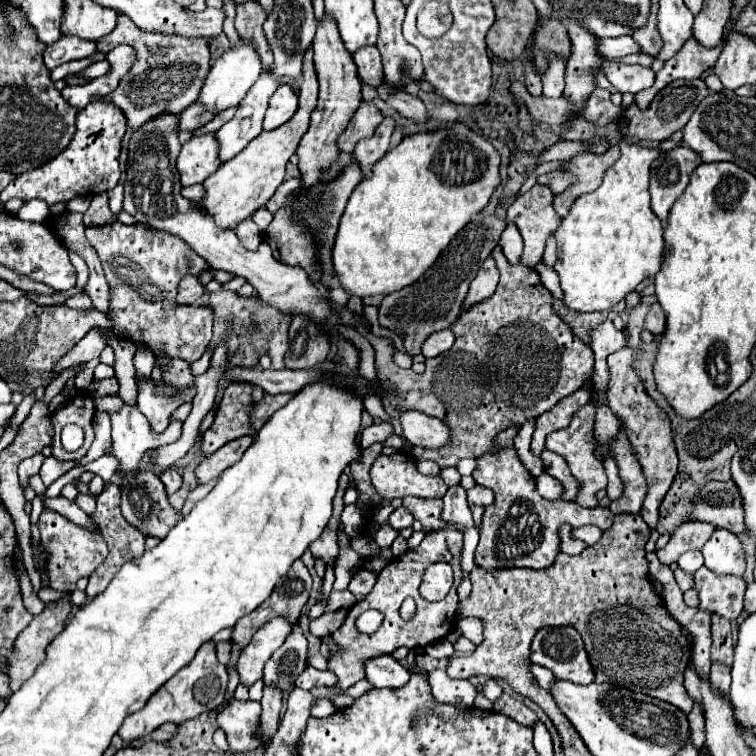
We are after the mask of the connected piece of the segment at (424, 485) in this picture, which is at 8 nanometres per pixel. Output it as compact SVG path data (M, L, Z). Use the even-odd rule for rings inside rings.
M395 452L391 456L381 454L371 470L371 484L383 498L443 498L447 492L445 482L439 476L423 476L415 468L415 460L409 454Z

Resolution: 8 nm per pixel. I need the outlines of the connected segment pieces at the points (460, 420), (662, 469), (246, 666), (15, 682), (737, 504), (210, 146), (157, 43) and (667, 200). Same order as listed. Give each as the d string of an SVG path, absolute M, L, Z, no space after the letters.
M499 246L493 250L493 258L501 270L495 294L481 302L481 306L473 306L473 310L465 310L459 316L451 326L451 332L455 334L453 348L429 358L423 376L395 366L395 348L365 330L347 308L339 308L341 316L373 344L381 382L399 390L397 396L383 398L387 414L397 418L397 410L421 410L427 416L443 420L453 432L451 442L442 448L414 447L412 450L415 459L433 460L440 468L456 467L460 459L479 458L481 454L487 454L487 450L491 452L499 432L509 426L521 426L551 410L561 398L579 390L593 376L591 348L585 346L553 312L553 298L549 290L543 288L537 272L521 264L509 264Z
M621 348L613 354L609 354L607 364L609 364L609 372L611 372L611 380L609 380L609 390L607 390L607 400L609 400L609 408L619 416L621 426L625 428L631 446L635 450L635 456L643 468L645 480L647 480L647 494L645 494L645 504L641 508L641 516L647 522L649 530L655 530L657 518L659 518L659 504L663 500L663 496L667 494L675 474L677 474L677 452L673 450L673 438L671 438L671 428L669 428L669 420L663 414L663 410L647 396L647 392L643 390L643 382L639 380L639 376L633 370L633 350L629 348Z
M273 618L271 622L267 622L265 626L261 626L255 632L253 640L241 650L239 660L235 664L241 684L251 686L253 682L257 682L261 678L265 662L277 650L277 646L281 646L281 642L285 642L291 628L293 628L293 624L285 622L285 618Z
M69 596L55 602L53 606L47 606L39 616L35 616L31 620L31 624L17 636L15 646L11 650L11 654L7 656L7 666L5 666L5 674L9 676L9 688L11 692L15 692L27 678L33 676L35 668L41 664L41 658L45 656L45 646L49 646L49 642L65 628L65 620L71 614L73 606L69 604Z
M707 482L701 490L705 500L699 498L693 504L693 520L703 520L715 524L717 528L727 528L733 534L745 534L745 514L743 514L743 498L737 490L735 482Z
M213 134L191 138L179 152L177 172L181 186L201 184L207 180L221 162L217 162L217 142L213 142Z
M119 14L115 30L105 38L97 40L97 52L107 54L119 44L127 44L135 50L135 62L131 70L119 80L119 86L111 94L93 96L91 102L109 100L123 112L127 126L139 130L145 122L161 114L181 114L187 106L191 106L197 100L197 94L201 92L201 82L209 72L207 40L141 30L139 26L129 22L125 14Z
M677 148L661 158L657 158L651 166L651 210L657 214L661 222L667 222L669 210L677 196L685 190L691 172L701 164L701 158L689 148Z

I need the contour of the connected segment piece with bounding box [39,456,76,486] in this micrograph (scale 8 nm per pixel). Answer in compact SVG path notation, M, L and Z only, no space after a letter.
M47 456L47 458L43 460L43 466L41 466L39 474L41 474L45 486L51 486L59 476L63 476L65 472L72 469L75 465L75 460L70 461L69 464L69 462L59 462L59 460L55 460L53 456Z

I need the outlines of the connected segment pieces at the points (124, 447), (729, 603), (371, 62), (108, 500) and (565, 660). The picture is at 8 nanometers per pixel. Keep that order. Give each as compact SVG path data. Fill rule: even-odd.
M123 404L119 412L111 412L111 436L113 456L119 458L119 472L127 474L139 468L139 462L147 450L177 441L181 436L183 422L173 420L163 434L156 434L149 428L147 418L137 406Z
M705 566L697 570L695 588L699 592L699 608L715 612L727 620L735 620L743 610L745 580L733 576L717 576Z
M365 46L353 54L353 60L357 64L357 76L363 84L377 88L383 82L381 74L381 56L377 54L375 46Z
M105 484L103 492L99 494L97 498L97 508L95 512L91 514L91 520L95 522L95 526L99 528L101 536L105 538L107 546L109 546L109 556L105 558L105 562L89 576L89 584L87 584L87 596L89 598L95 598L97 594L101 594L107 584L113 580L113 576L117 574L117 570L129 560L129 558L137 558L143 554L145 550L145 534L141 530L137 530L135 526L131 526L123 516L121 516L121 510L119 510L119 486L117 484Z
M573 626L541 628L531 642L531 662L549 668L557 678L569 678L577 684L595 680L583 640Z

